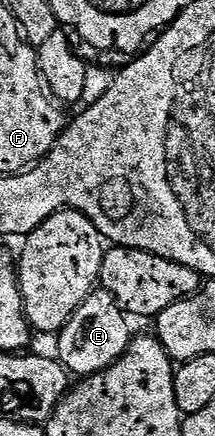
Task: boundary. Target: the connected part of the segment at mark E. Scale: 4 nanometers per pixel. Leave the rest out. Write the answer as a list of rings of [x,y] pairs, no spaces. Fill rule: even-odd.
[[[101,287],[95,288],[94,292],[76,307],[65,327],[56,334],[57,360],[61,361],[67,373],[79,378],[91,377],[93,373],[103,373],[130,348],[132,332],[130,333],[129,323],[131,324],[127,314],[122,312],[112,294]]]

